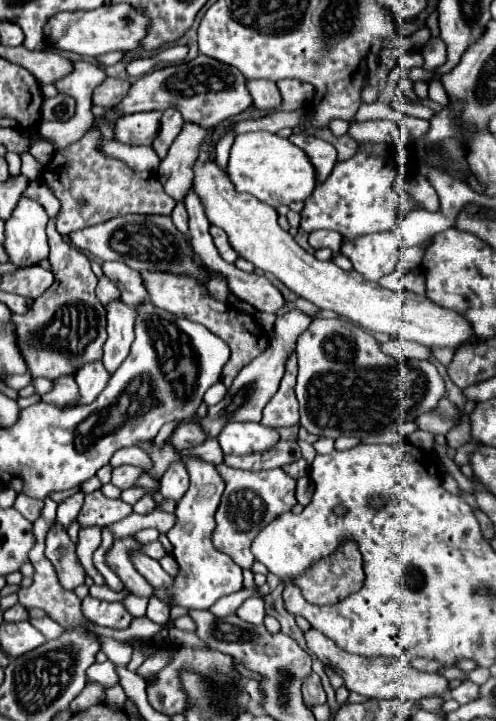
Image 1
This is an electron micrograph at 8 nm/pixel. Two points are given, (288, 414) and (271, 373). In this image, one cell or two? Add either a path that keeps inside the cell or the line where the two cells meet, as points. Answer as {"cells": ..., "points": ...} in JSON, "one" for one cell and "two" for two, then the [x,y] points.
{"cells":"two","points":[[260,423],[266,404],[278,391],[285,372],[285,363],[289,355],[295,353]]}

